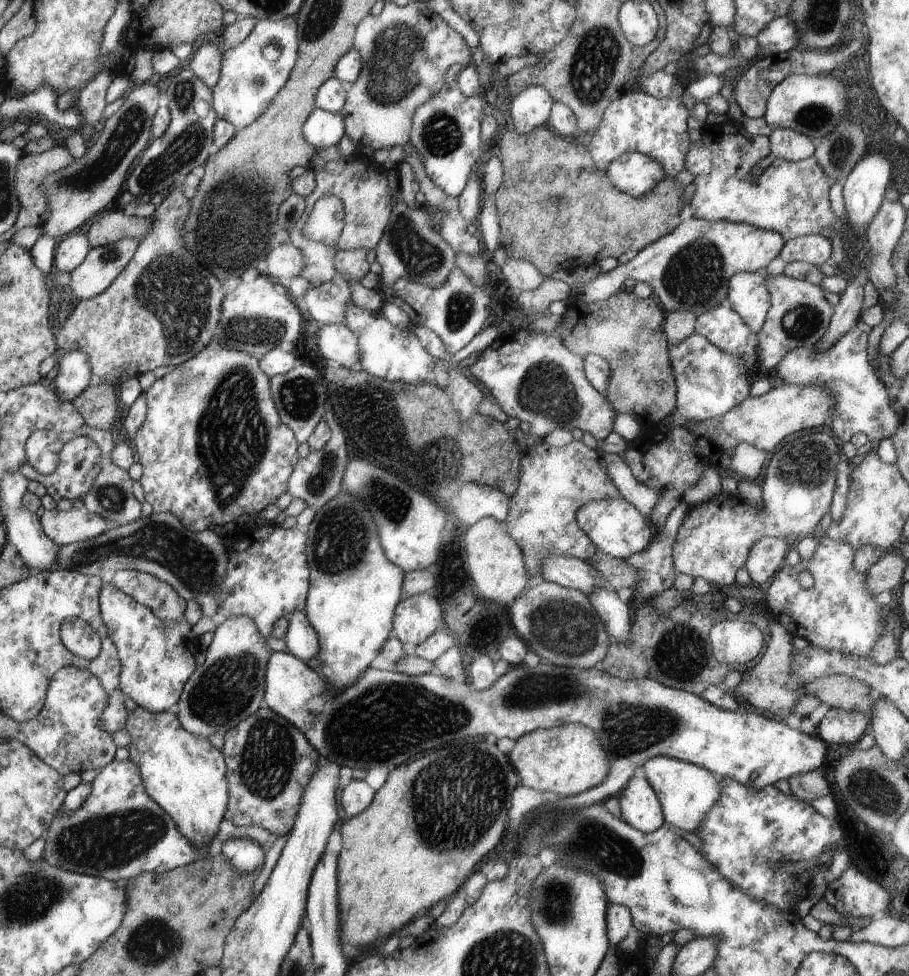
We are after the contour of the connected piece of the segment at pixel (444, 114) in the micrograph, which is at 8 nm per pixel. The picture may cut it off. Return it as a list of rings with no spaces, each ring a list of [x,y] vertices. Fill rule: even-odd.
[[[448,81],[432,100],[421,104],[414,114],[411,132],[413,151],[422,158],[425,173],[432,182],[454,199],[470,182],[470,172],[482,154],[480,124],[485,110],[482,98],[466,98],[457,81]]]

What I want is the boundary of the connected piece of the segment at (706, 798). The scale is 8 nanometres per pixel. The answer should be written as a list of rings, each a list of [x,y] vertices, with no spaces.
[[[658,755],[648,760],[643,766],[646,778],[662,802],[663,816],[666,824],[688,834],[699,831],[705,816],[717,804],[721,797],[721,778],[707,768],[674,760],[672,757]]]

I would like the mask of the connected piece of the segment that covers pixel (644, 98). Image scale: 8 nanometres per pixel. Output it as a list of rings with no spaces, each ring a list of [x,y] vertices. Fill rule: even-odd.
[[[644,91],[623,94],[607,108],[602,124],[588,146],[591,148],[596,166],[604,171],[613,160],[624,153],[634,151],[659,160],[667,176],[674,178],[685,169],[685,158],[690,148],[686,125],[689,114],[681,97],[656,98]]]

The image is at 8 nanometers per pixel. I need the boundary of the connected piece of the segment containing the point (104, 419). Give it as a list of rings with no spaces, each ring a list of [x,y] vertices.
[[[90,383],[71,403],[83,413],[85,424],[95,429],[112,430],[123,416],[118,389],[109,384]]]

